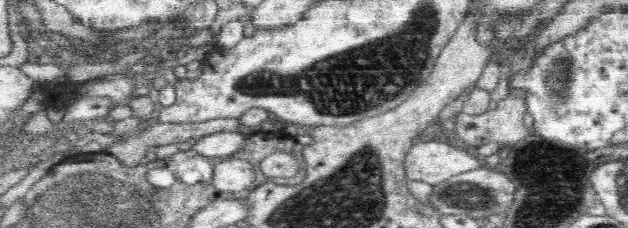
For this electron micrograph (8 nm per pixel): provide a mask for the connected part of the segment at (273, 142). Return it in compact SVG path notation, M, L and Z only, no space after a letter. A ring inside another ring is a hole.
M283 129L280 132L255 131L246 136L245 145L231 157L245 160L259 171L260 163L265 157L277 151L291 152L295 144L295 138L287 135Z

